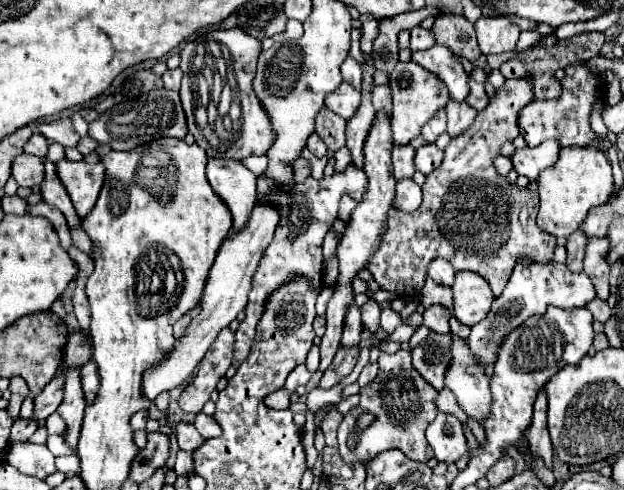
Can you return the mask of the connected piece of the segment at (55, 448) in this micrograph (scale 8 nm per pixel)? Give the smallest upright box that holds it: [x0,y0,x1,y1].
[51,435,74,456]

